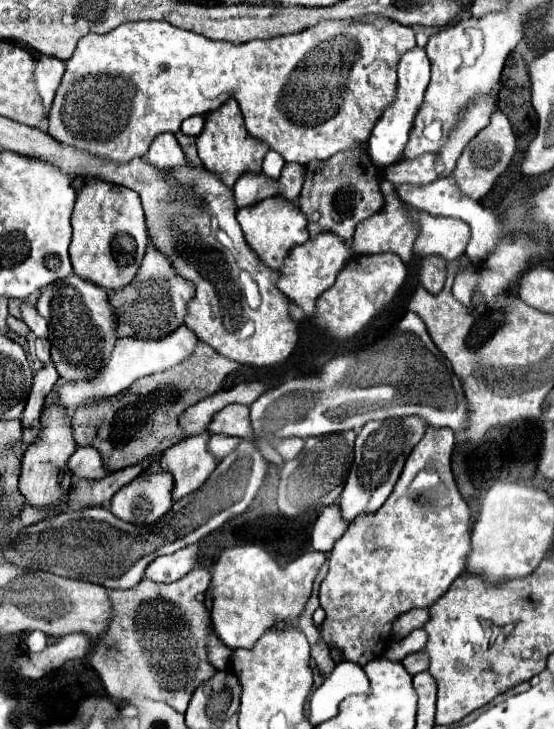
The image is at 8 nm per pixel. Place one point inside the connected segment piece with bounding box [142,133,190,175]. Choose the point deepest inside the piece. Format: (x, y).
(165, 153)

